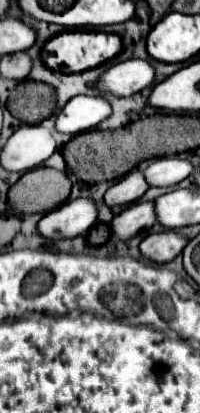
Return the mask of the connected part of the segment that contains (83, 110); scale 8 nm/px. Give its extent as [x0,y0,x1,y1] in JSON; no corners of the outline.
[56,95,112,133]

